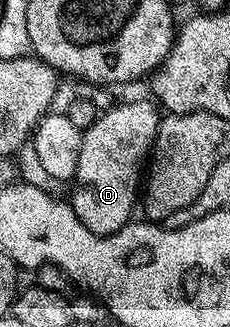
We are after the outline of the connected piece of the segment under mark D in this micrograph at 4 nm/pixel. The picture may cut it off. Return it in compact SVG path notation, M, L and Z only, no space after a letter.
M130 101L122 103L110 111L99 114L92 127L83 132L80 157L77 160L77 171L72 178L72 198L70 204L74 214L94 234L106 236L115 233L126 225L133 216L132 209L136 199L136 191L140 189L140 167L144 165L147 153L153 148L155 135L158 134L160 120L159 108L151 101Z

